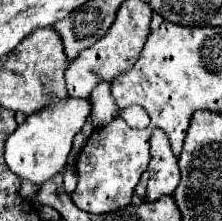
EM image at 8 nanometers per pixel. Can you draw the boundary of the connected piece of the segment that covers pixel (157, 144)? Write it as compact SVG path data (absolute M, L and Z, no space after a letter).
M155 131L151 135L151 165L147 183L147 201L157 201L163 195L171 195L179 185L179 159L173 155L167 135Z

